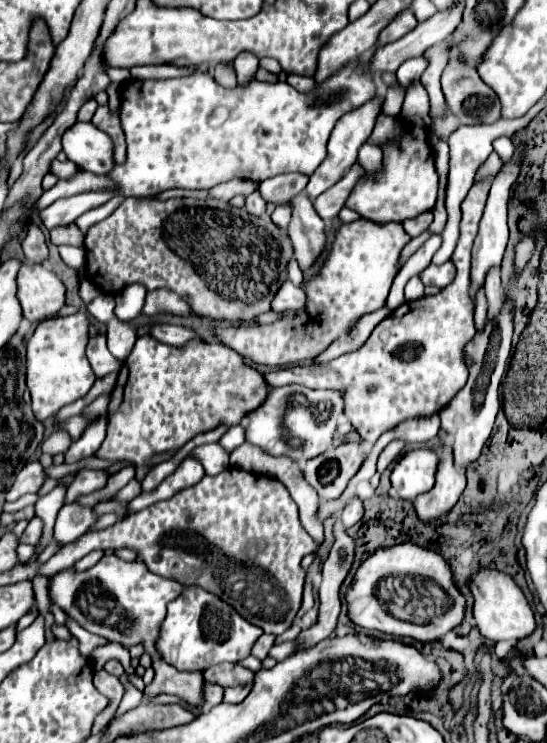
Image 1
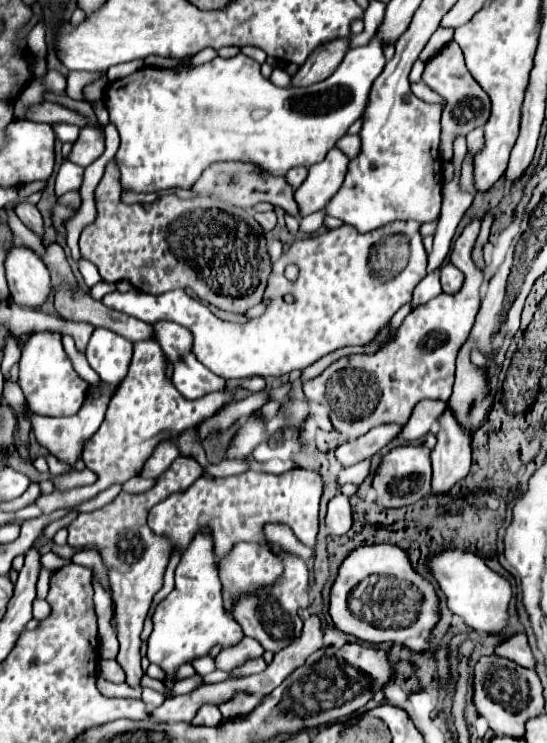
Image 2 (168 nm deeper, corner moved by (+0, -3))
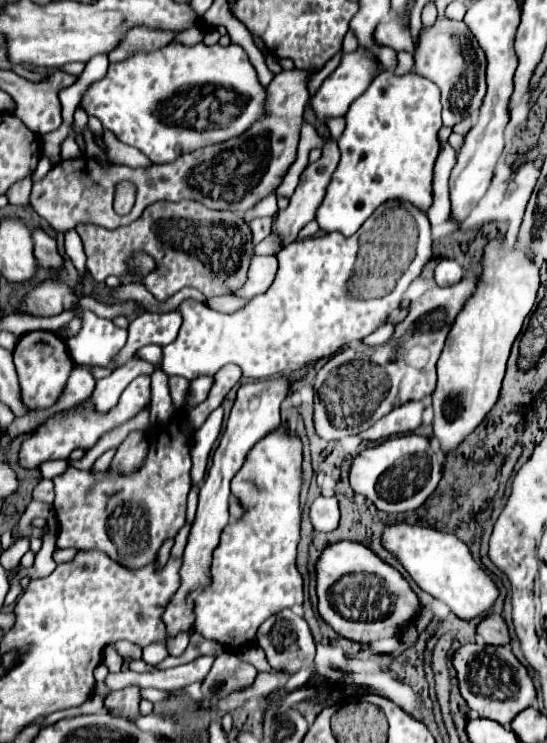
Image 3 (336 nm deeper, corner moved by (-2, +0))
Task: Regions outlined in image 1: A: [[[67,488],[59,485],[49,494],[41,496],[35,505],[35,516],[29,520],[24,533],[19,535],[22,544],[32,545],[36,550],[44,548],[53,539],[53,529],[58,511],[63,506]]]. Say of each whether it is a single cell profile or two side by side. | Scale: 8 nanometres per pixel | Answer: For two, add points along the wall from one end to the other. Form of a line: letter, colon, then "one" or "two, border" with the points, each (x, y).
A: two, border (35, 516), (37, 515), (43, 521), (43, 527), (42, 534), (34, 546)

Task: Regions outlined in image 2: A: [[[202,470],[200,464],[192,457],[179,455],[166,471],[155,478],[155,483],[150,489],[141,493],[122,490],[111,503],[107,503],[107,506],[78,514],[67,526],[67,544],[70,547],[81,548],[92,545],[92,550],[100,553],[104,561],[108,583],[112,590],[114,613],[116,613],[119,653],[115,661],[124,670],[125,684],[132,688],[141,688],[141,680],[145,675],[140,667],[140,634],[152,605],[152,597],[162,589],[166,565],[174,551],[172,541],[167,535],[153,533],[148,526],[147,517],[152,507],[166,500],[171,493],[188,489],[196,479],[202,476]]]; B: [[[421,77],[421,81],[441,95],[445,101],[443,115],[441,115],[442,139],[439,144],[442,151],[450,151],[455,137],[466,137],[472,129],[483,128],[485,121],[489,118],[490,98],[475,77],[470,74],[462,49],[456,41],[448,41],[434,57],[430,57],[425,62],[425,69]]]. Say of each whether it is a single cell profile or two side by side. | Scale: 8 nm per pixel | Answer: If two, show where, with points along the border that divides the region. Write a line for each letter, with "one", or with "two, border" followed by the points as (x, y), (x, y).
A: one
B: one

